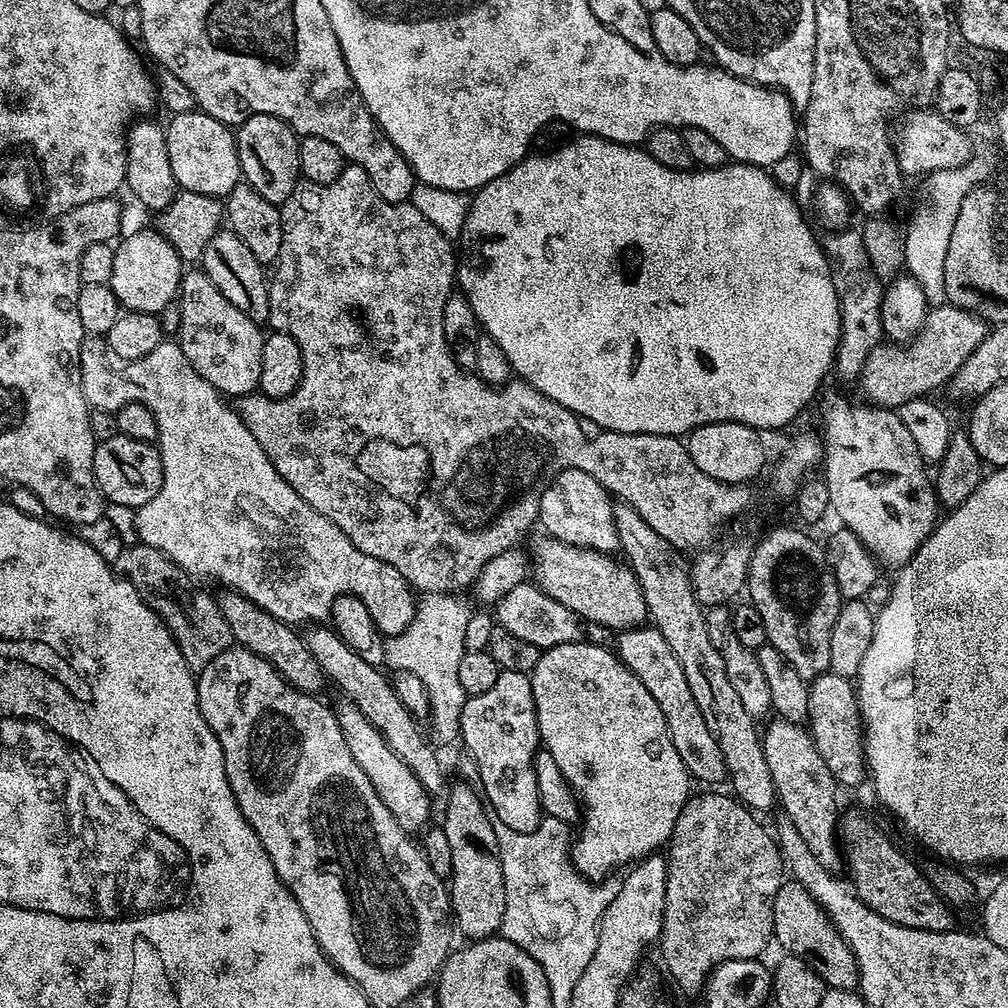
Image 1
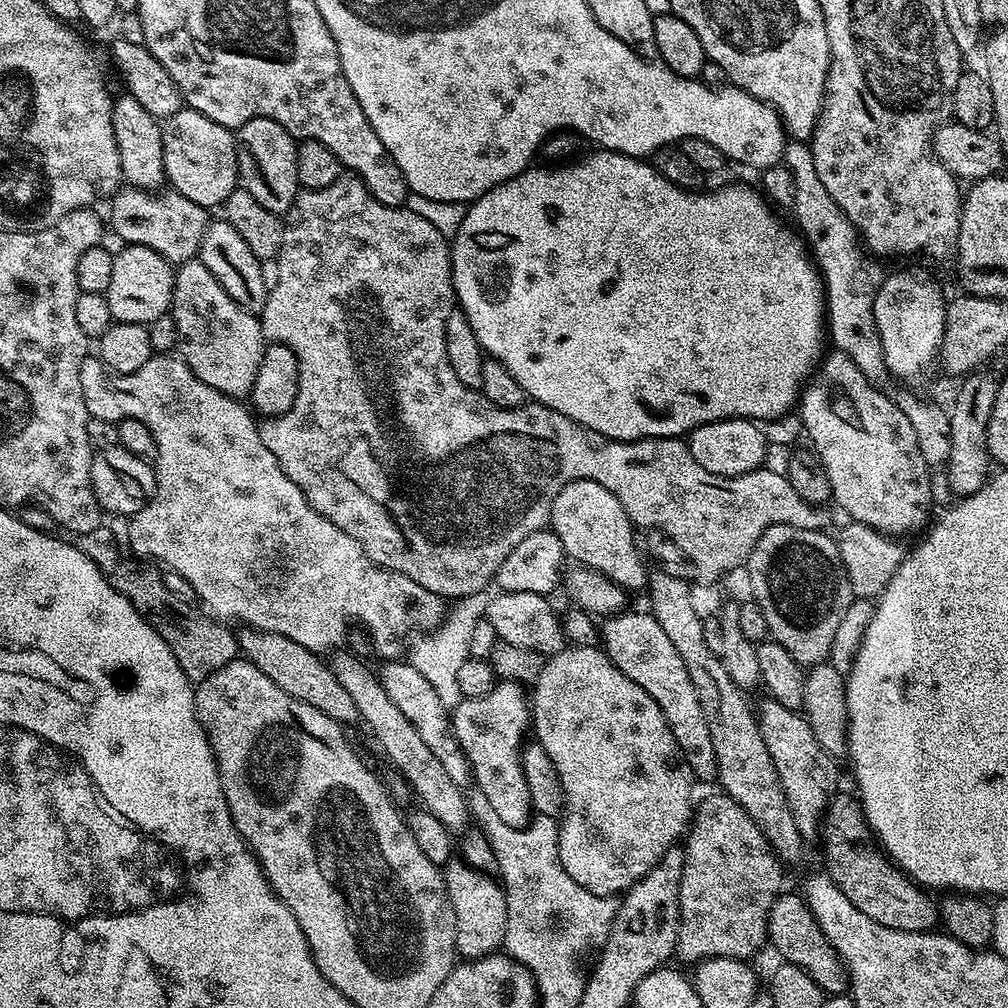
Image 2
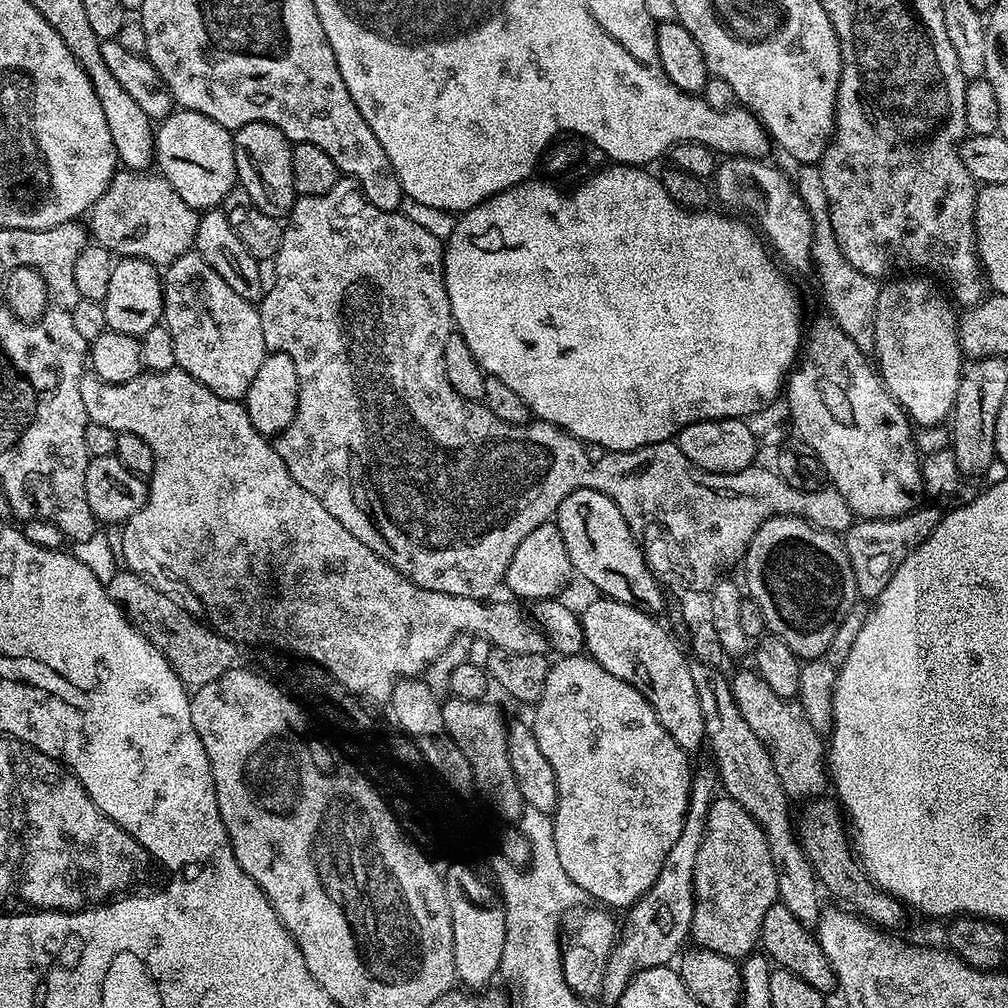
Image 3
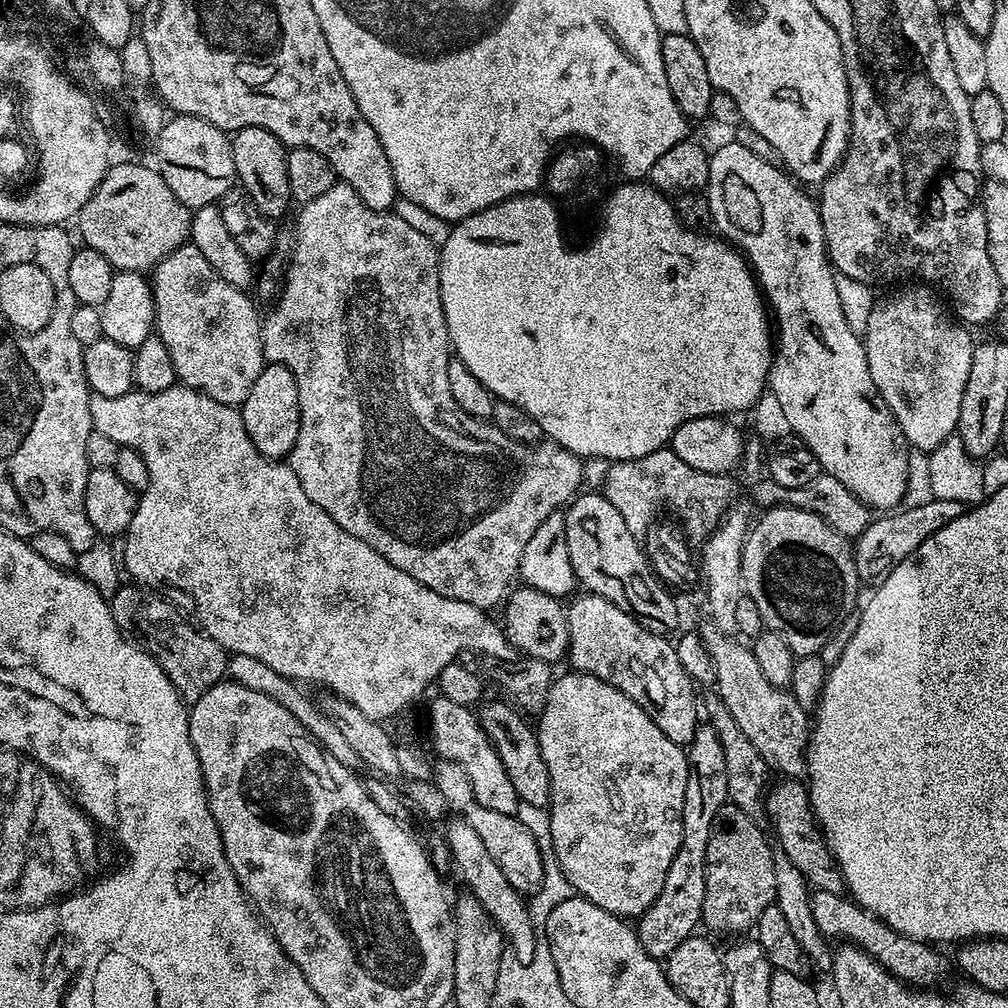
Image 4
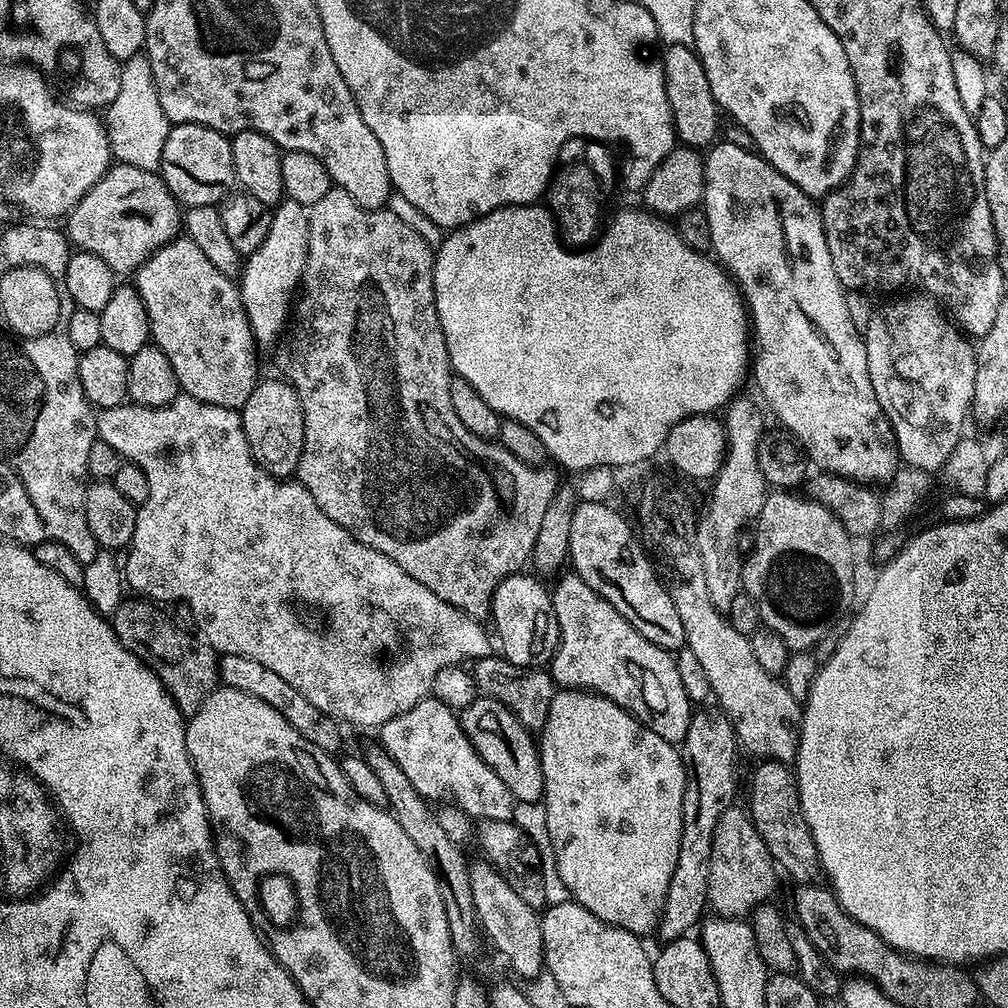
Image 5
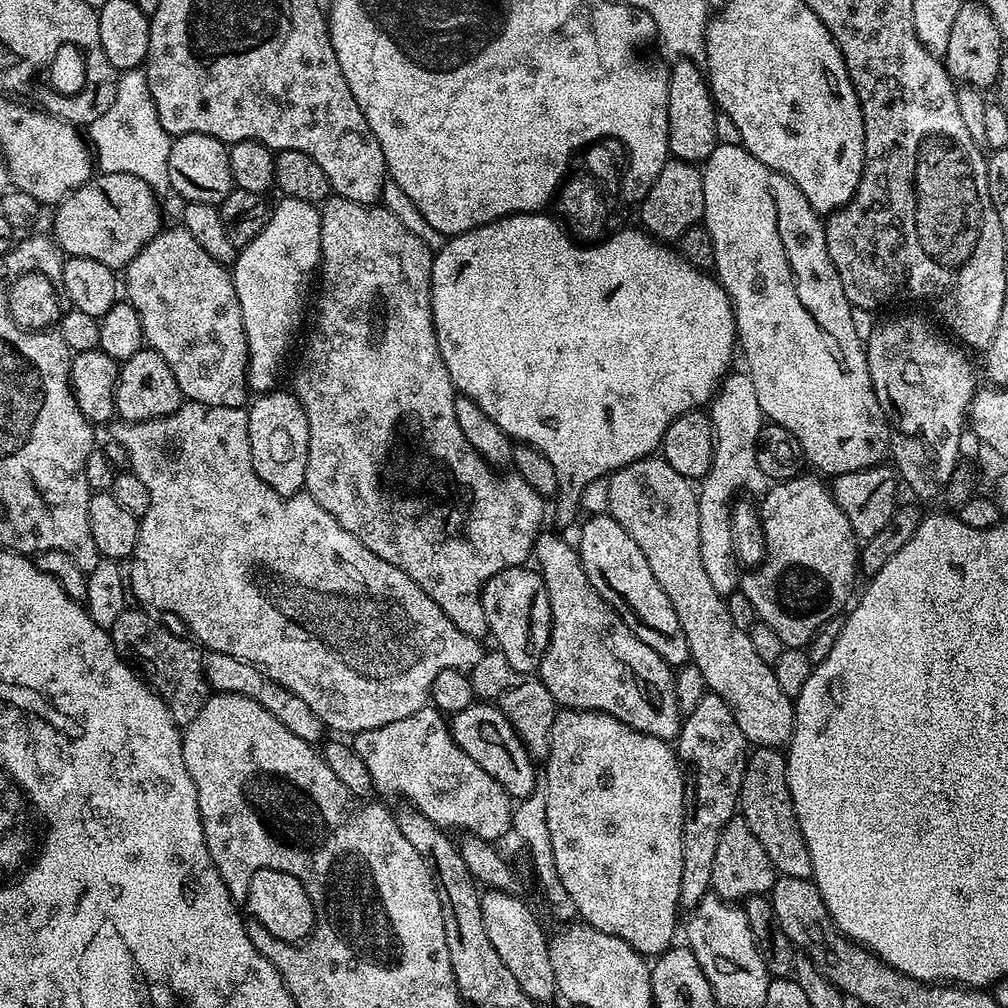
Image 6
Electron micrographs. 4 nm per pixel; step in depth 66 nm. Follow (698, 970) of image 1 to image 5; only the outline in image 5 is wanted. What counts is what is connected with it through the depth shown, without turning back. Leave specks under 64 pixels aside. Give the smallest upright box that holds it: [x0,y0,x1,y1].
[707,806,776,917]

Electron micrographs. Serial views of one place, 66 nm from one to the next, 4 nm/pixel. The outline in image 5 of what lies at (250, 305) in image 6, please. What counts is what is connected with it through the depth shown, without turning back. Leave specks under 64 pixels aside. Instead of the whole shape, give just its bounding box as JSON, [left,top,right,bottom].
[238,198,310,346]

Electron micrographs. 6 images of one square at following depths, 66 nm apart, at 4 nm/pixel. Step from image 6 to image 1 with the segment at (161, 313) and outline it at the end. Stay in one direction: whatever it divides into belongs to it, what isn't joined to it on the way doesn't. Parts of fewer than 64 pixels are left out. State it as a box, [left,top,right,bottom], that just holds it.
[178,270,265,398]

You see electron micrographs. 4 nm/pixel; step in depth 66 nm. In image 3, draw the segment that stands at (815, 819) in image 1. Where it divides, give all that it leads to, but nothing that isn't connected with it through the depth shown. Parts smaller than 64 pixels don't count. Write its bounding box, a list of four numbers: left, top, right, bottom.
[730,670,830,798]

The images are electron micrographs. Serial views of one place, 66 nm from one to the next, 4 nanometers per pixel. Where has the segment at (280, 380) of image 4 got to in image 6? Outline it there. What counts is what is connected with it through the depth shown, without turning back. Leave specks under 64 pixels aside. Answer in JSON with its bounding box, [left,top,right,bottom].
[247,391,310,496]

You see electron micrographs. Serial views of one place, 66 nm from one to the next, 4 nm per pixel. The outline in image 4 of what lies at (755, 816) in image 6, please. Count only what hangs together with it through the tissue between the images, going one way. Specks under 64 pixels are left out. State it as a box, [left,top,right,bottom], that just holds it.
[764,778,845,893]

